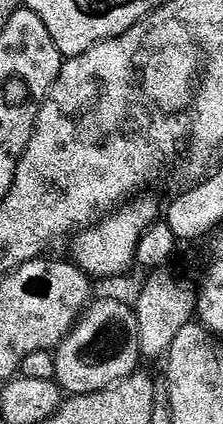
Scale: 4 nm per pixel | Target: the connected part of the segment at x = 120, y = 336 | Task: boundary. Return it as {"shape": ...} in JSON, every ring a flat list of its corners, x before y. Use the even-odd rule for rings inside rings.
{"shape":[[92,298,87,306,79,312,79,318,67,330,66,337,54,348,55,377,54,380,67,395,93,393,111,386,118,379,132,375,140,366,139,334,137,333,137,317,134,306,130,302,122,303,119,299]]}

